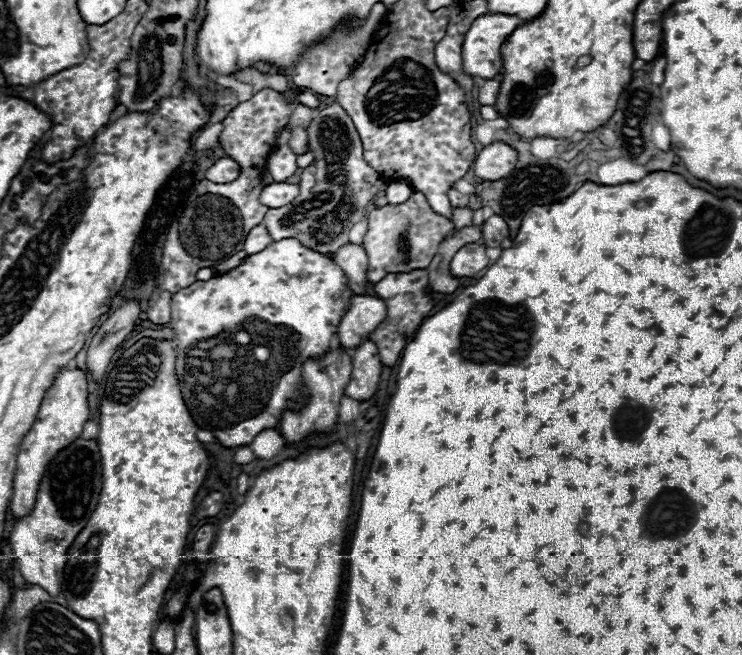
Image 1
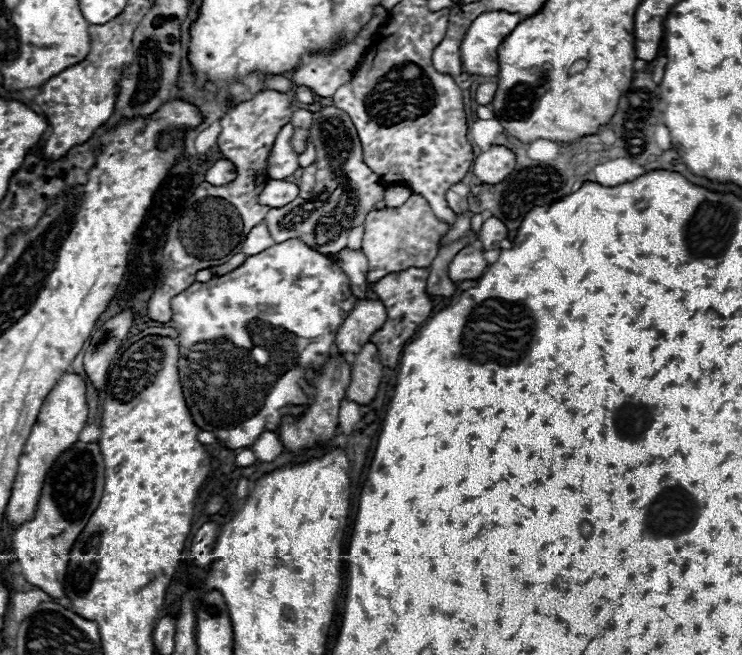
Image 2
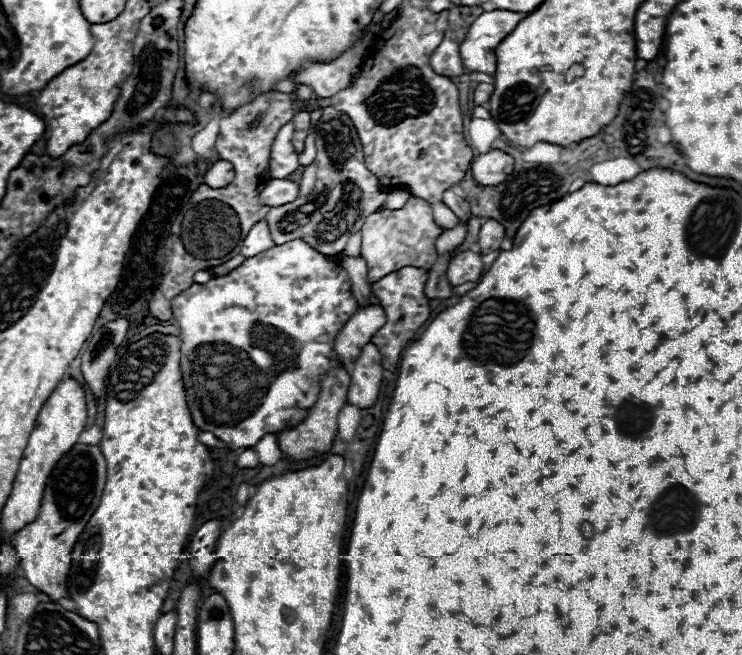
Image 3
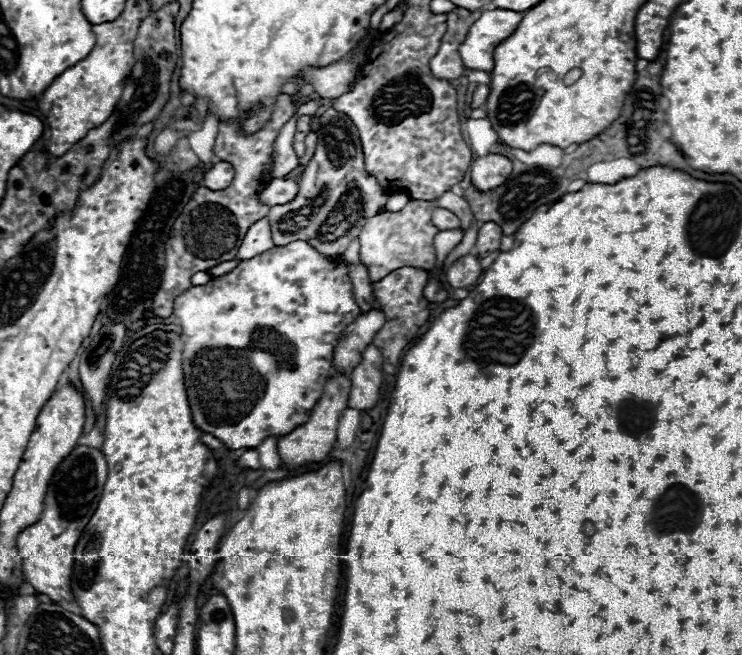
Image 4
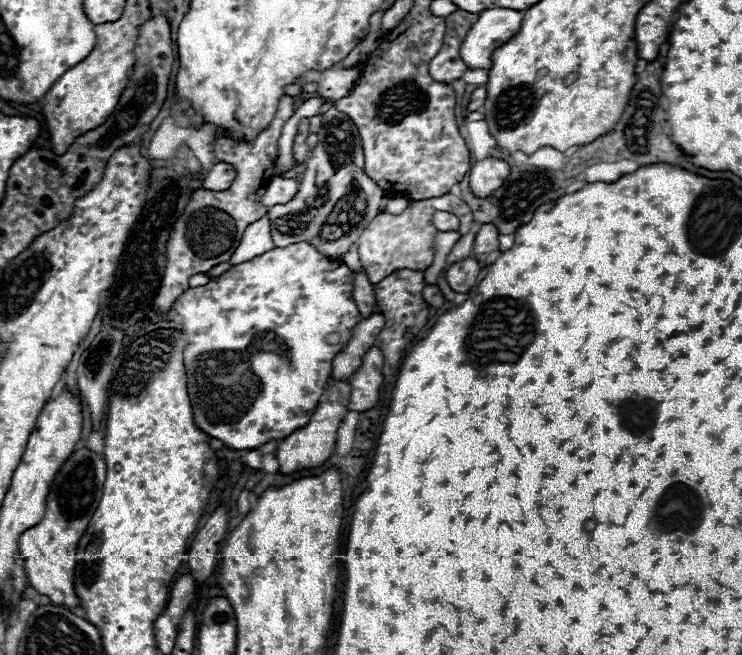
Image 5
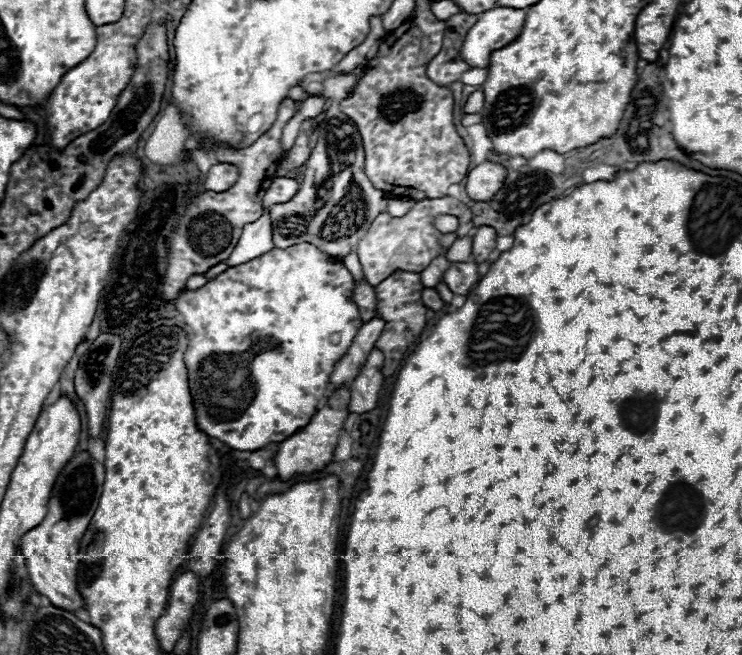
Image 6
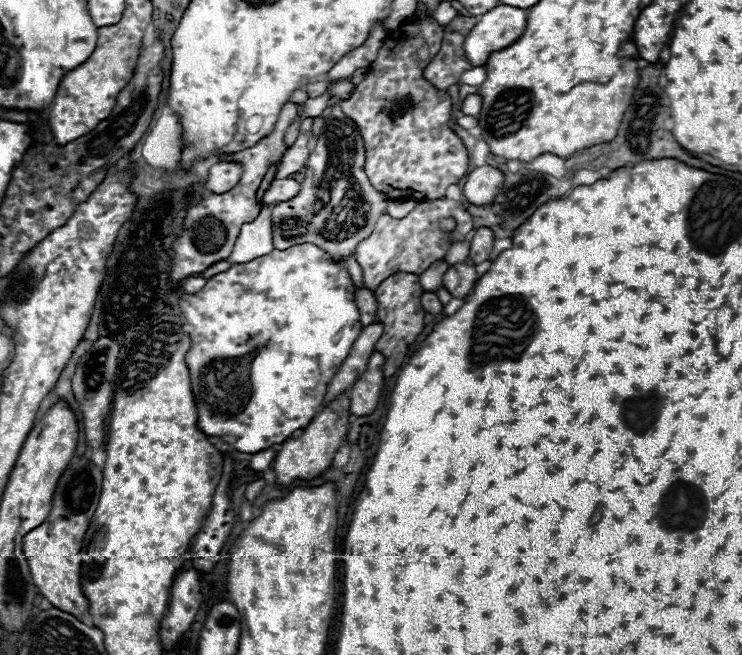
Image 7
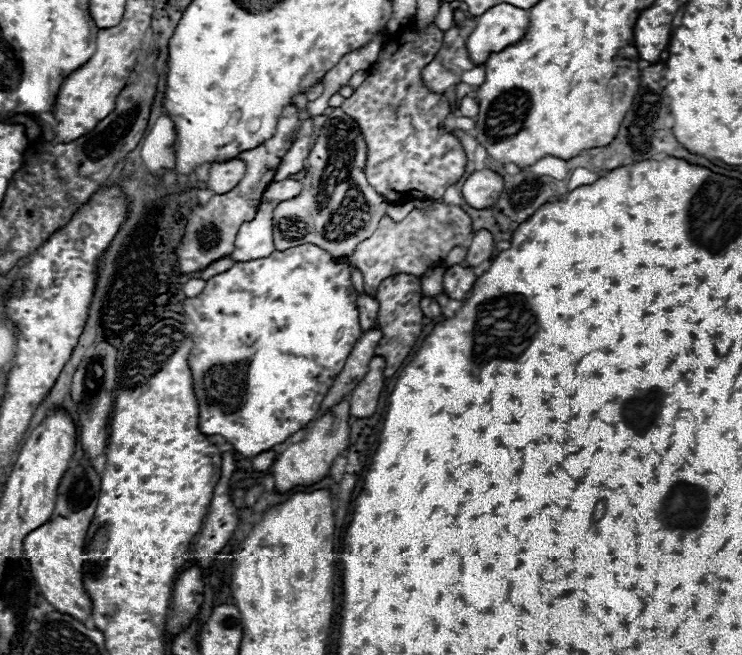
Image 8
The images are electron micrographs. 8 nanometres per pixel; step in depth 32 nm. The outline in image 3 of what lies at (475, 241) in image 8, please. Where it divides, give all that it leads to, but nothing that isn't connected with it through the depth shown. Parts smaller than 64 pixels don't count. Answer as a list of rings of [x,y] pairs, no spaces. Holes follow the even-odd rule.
[[[488,220],[482,224],[480,234],[478,234],[478,242],[476,248],[480,254],[488,254],[492,250],[500,250],[500,242],[504,240],[504,228],[500,222],[496,220]]]

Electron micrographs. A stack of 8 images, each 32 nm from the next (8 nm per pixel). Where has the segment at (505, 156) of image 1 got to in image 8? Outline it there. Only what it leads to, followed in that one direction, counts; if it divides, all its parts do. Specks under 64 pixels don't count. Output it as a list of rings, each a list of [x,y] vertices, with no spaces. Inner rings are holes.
[[[484,168],[480,172],[474,172],[462,186],[462,196],[466,200],[468,206],[476,208],[476,210],[484,210],[484,208],[492,208],[496,204],[496,200],[500,198],[502,192],[502,178]]]

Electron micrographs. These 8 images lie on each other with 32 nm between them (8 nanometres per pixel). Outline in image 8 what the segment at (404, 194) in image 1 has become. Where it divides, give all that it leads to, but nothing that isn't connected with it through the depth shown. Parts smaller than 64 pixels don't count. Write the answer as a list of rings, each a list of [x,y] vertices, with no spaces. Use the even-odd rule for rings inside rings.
[[[406,202],[406,204],[390,204],[386,216],[392,218],[394,222],[400,222],[400,220],[404,220],[412,210],[414,210],[414,206],[412,206],[410,202]]]

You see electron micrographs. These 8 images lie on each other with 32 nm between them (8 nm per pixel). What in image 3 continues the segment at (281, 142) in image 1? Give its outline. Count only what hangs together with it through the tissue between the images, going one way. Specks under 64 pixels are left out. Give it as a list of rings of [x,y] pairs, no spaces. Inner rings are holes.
[[[290,120],[288,124],[284,124],[284,128],[280,128],[280,132],[274,140],[270,178],[286,178],[288,174],[292,174],[300,166],[298,156],[292,146],[292,140],[290,140],[292,134],[294,134],[294,122]]]

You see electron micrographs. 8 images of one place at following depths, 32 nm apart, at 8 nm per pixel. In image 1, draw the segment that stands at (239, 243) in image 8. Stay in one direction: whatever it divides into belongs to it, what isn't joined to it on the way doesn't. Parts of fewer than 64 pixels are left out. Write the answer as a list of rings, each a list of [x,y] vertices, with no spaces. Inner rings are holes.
[[[258,224],[256,228],[252,228],[252,232],[248,232],[248,236],[244,240],[244,252],[250,256],[250,254],[256,254],[256,252],[264,250],[270,244],[272,244],[272,238],[270,238],[266,226]]]

